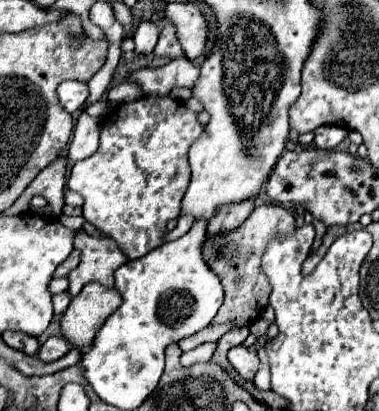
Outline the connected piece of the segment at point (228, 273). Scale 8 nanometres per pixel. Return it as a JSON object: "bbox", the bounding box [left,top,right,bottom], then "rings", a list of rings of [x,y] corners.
{"bbox":[203,205,295,325],"rings":[[[257,205],[253,213],[243,221],[241,227],[221,233],[221,235],[207,235],[203,243],[203,259],[207,267],[221,279],[225,289],[225,303],[221,305],[219,313],[211,321],[211,325],[221,323],[253,323],[259,319],[263,309],[269,303],[271,285],[261,271],[261,257],[263,251],[275,233],[287,233],[295,229],[295,217],[281,205]]]}

